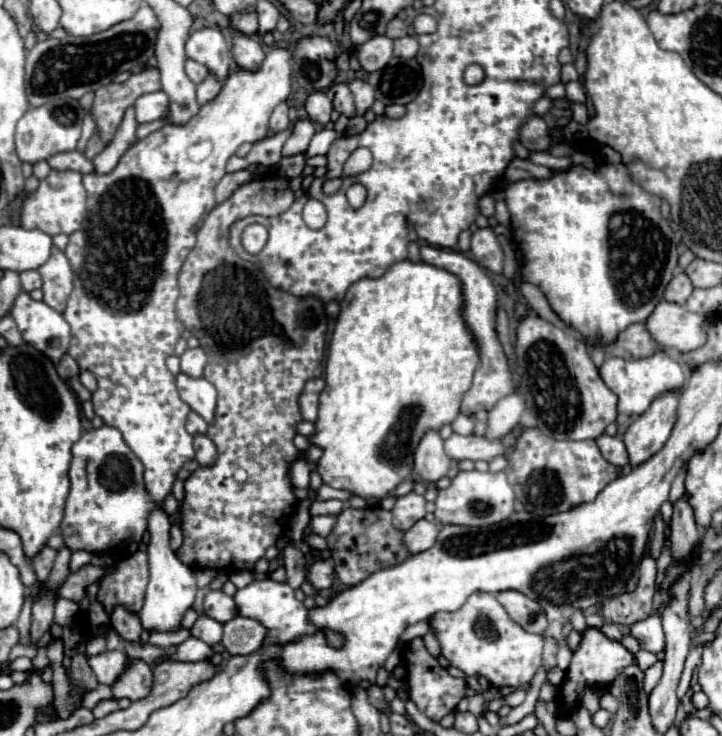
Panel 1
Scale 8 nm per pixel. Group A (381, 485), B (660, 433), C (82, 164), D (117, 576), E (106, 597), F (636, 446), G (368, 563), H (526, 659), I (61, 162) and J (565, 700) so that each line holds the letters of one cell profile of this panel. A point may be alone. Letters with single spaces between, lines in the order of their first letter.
A
B F
C I
D E
G
H
J

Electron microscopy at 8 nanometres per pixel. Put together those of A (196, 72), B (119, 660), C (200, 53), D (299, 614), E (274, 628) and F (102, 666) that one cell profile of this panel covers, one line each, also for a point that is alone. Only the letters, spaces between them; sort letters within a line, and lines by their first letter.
A
B F
C
D E

